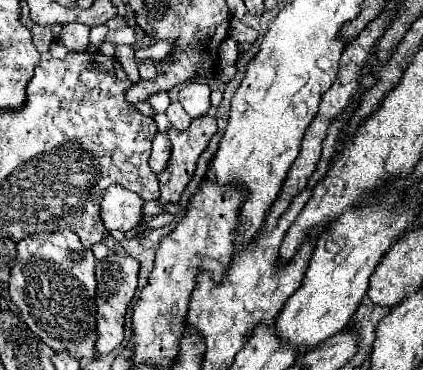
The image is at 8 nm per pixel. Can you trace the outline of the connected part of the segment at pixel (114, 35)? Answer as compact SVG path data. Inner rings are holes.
M124 26L124 28L118 28L118 30L108 30L104 40L112 42L112 44L134 44L136 36L134 36L134 30L130 26Z

